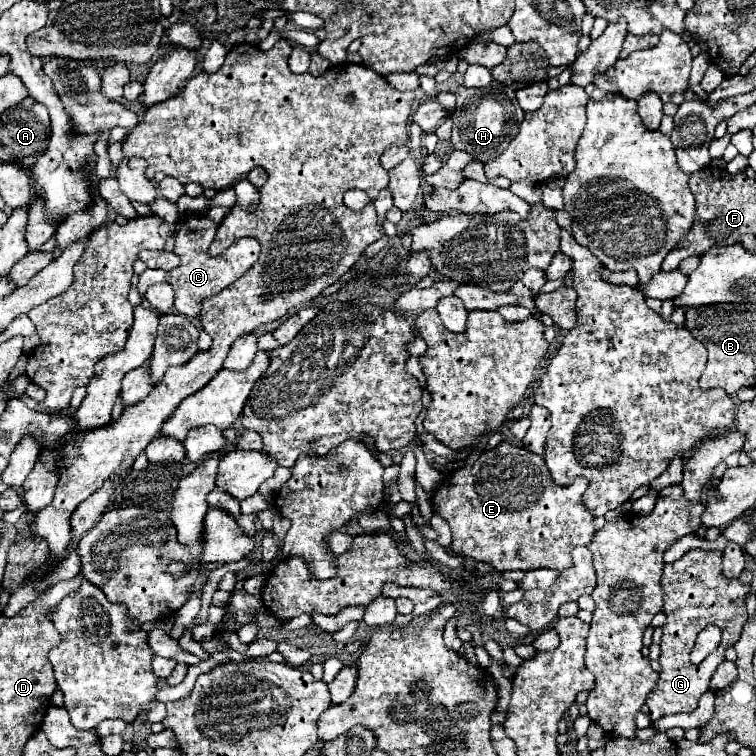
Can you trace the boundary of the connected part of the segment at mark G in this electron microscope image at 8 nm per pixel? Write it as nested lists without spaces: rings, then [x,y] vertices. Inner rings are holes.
[[[690,550],[686,552],[680,560],[666,564],[664,572],[662,572],[662,594],[664,594],[664,614],[666,614],[666,624],[662,626],[664,634],[662,634],[662,642],[660,642],[660,680],[654,686],[654,692],[650,692],[650,696],[646,698],[642,712],[654,722],[662,716],[668,714],[680,714],[680,712],[692,712],[698,706],[700,696],[708,690],[708,682],[710,682],[710,674],[714,674],[716,666],[724,660],[724,650],[734,646],[742,634],[742,626],[748,620],[748,612],[746,612],[746,596],[750,592],[750,584],[742,584],[738,578],[730,580],[722,574],[722,550]],[[708,624],[714,624],[722,630],[722,642],[718,646],[716,652],[712,652],[702,664],[692,664],[690,662],[690,650],[696,642],[696,636],[700,630],[704,630]]]

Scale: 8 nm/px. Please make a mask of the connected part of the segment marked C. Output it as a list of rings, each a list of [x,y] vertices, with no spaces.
[[[196,212],[192,214],[182,214],[178,224],[176,224],[176,246],[174,246],[174,254],[180,256],[180,266],[168,272],[168,284],[174,286],[174,308],[188,316],[188,318],[196,318],[200,314],[202,302],[214,294],[218,294],[220,290],[224,290],[226,286],[230,286],[234,280],[238,280],[240,272],[238,272],[238,258],[228,258],[230,252],[224,252],[220,256],[210,256],[208,248],[214,240],[218,224],[212,222],[206,216],[200,216]]]

